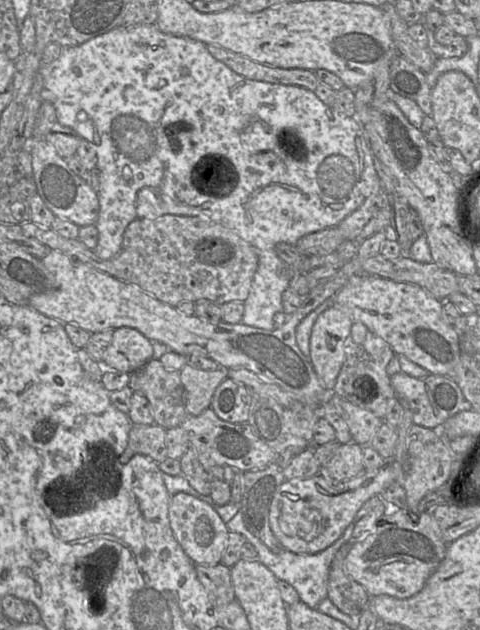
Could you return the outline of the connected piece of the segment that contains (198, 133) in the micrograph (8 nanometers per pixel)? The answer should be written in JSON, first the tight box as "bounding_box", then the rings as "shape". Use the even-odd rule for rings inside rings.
{"bounding_box":[41,25,380,330],"shape":[[[156,25],[117,27],[81,45],[63,47],[56,60],[41,67],[41,97],[44,102],[53,104],[57,119],[62,125],[72,128],[79,137],[95,146],[98,159],[96,168],[100,172],[100,187],[97,191],[100,211],[94,224],[99,232],[94,254],[103,260],[114,258],[121,251],[127,226],[136,219],[155,219],[166,214],[176,214],[202,217],[221,224],[236,232],[258,255],[258,268],[249,295],[243,302],[244,314],[241,323],[264,330],[274,330],[274,316],[281,312],[282,296],[290,284],[290,270],[276,255],[275,246],[278,243],[296,244],[307,234],[338,226],[365,202],[375,188],[379,188],[380,180],[366,133],[355,117],[347,117],[337,112],[304,87],[245,78],[216,60],[206,46],[198,40],[162,32]]]}

